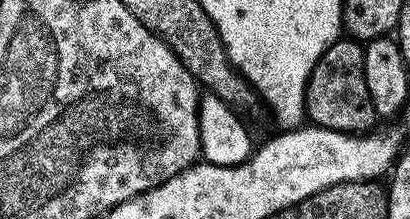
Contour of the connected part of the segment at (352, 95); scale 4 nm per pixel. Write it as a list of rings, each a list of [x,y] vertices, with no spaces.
[[[341,37],[322,53],[308,78],[304,94],[307,118],[317,127],[332,127],[335,131],[364,133],[377,122],[378,116],[366,89],[364,47],[351,37]]]

